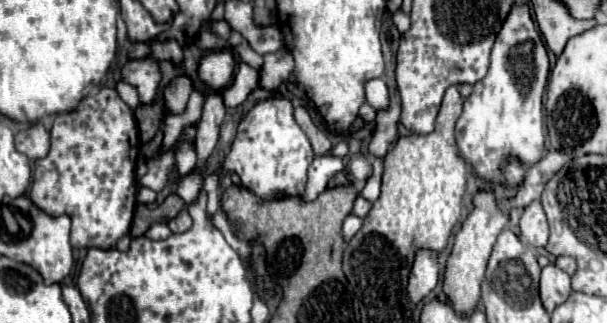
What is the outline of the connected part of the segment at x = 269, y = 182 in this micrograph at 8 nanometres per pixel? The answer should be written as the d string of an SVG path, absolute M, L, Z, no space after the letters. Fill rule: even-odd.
M268 98L268 100L262 100L258 102L246 116L244 120L240 122L238 126L238 136L232 144L232 152L226 156L221 171L214 172L204 179L204 189L206 190L207 200L207 214L213 215L220 209L220 195L219 195L219 178L221 173L236 172L242 180L242 186L248 188L250 192L254 192L256 196L264 198L264 200L272 200L276 194L284 194L284 196L300 196L304 192L304 186L306 186L306 170L310 166L314 158L314 152L312 152L312 146L306 138L306 134L302 132L302 128L296 124L294 120L294 108L292 108L292 102L288 98Z

